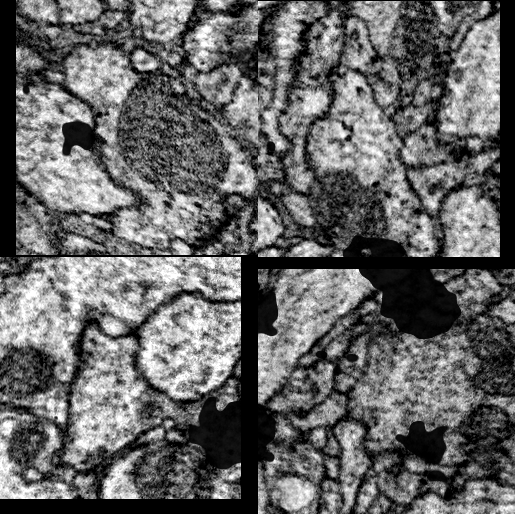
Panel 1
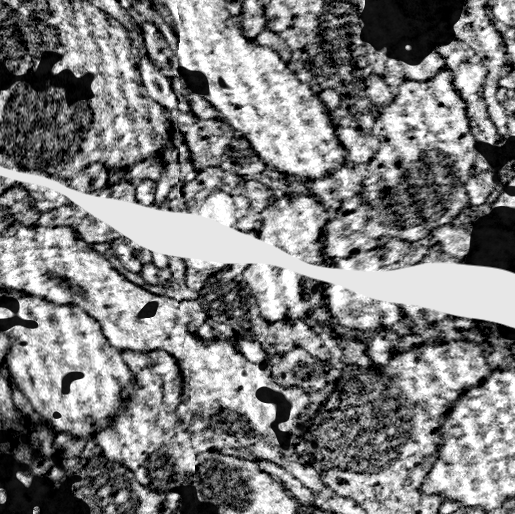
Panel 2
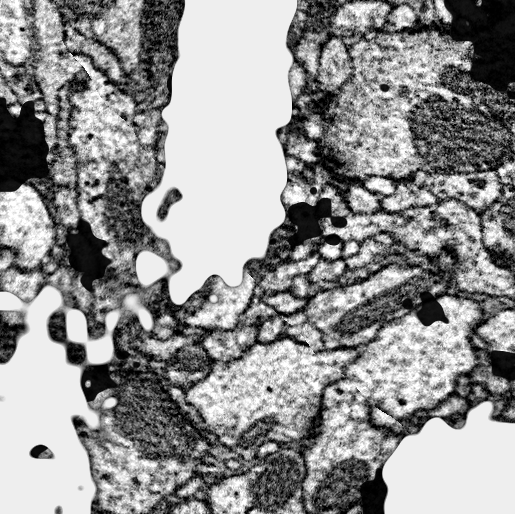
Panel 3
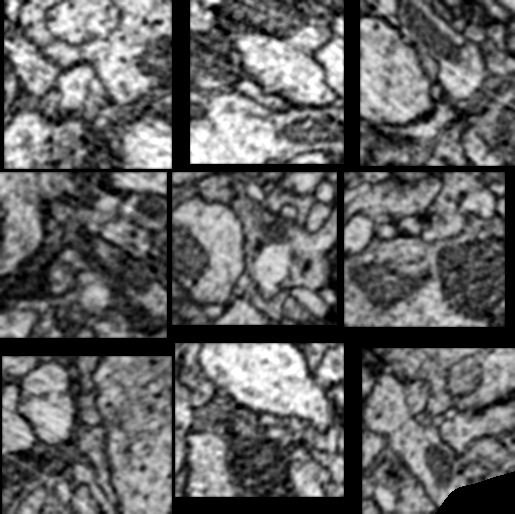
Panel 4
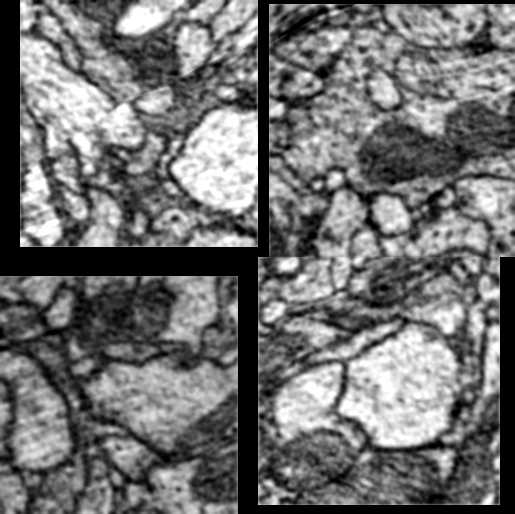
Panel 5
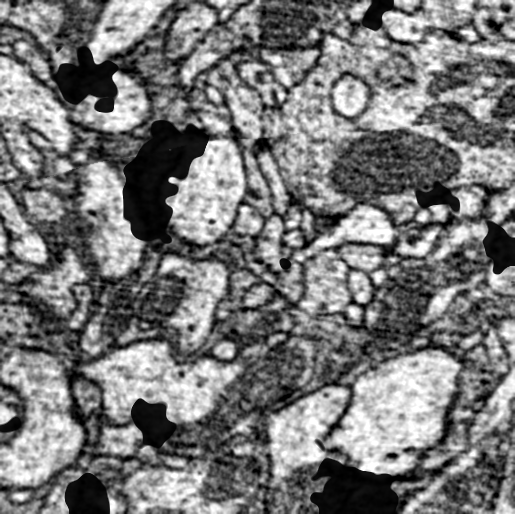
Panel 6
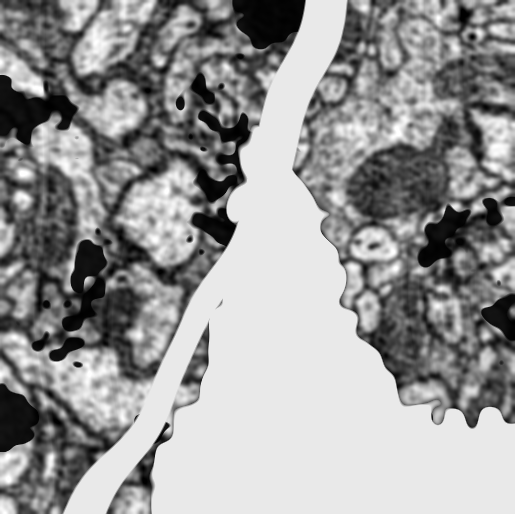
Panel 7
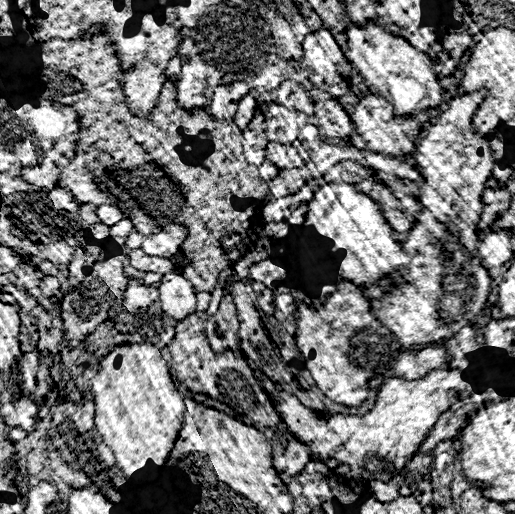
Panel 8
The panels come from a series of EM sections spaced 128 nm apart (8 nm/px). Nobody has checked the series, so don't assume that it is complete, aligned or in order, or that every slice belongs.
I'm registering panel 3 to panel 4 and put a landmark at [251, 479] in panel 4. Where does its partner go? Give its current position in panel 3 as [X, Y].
[149, 22]

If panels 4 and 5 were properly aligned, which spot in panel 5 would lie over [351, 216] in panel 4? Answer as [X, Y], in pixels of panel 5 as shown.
[394, 228]

